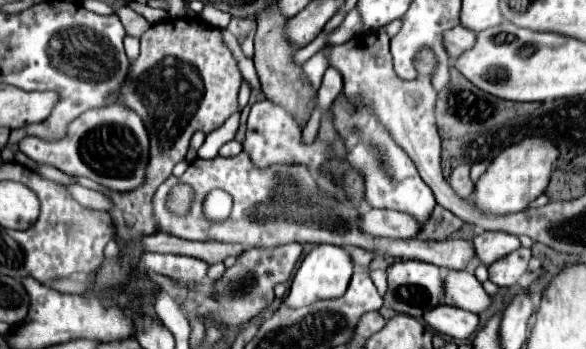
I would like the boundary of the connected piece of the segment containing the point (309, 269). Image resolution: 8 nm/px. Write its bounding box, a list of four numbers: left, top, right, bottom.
[285,244,353,308]

